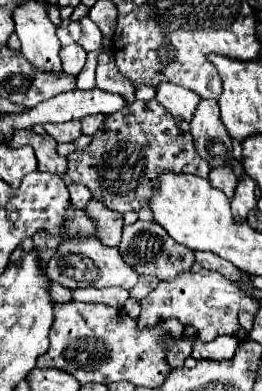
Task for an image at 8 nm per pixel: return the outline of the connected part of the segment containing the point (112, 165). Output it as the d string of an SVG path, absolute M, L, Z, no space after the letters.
M137 100L115 114L109 114L91 144L67 156L67 174L75 184L83 184L93 192L93 198L101 200L115 212L139 212L151 198L151 184L155 184L159 172L195 172L207 178L211 166L199 160L193 148L189 124L171 116L155 100Z

